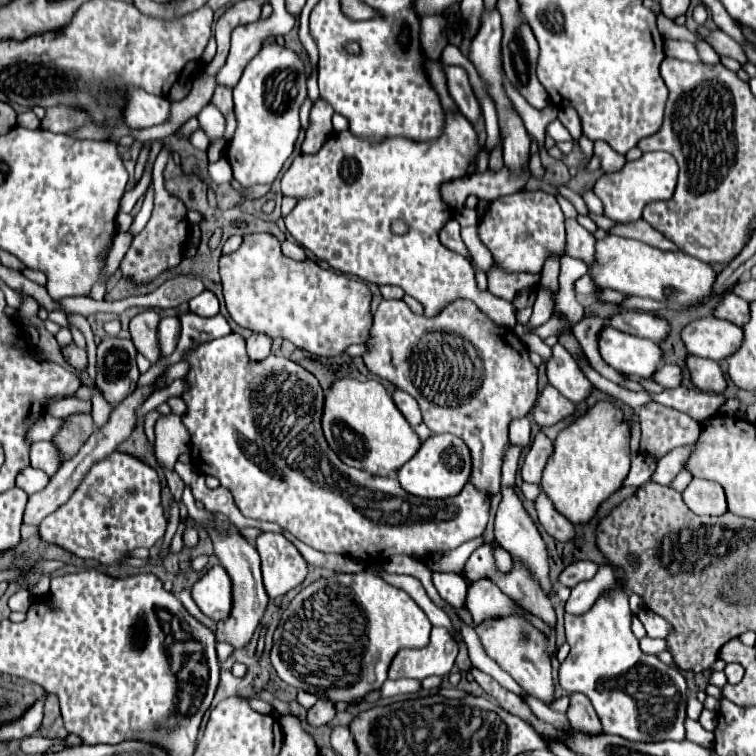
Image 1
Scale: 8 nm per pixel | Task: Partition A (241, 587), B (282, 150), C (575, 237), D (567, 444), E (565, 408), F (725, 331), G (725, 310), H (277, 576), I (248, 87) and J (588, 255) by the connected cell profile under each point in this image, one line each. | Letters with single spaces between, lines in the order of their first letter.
A
B I
C J
D
E
F
G
H

